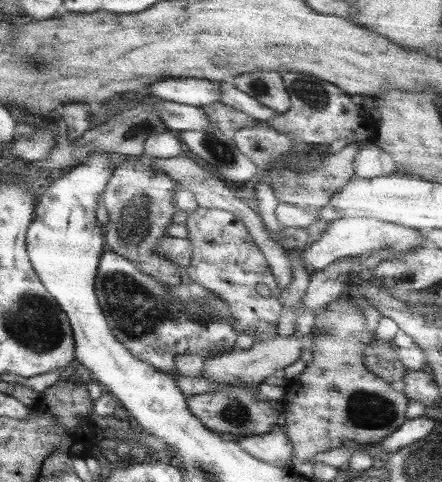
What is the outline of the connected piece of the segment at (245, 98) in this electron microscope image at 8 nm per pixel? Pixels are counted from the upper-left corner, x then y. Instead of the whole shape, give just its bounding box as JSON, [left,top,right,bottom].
[217,81,280,122]

